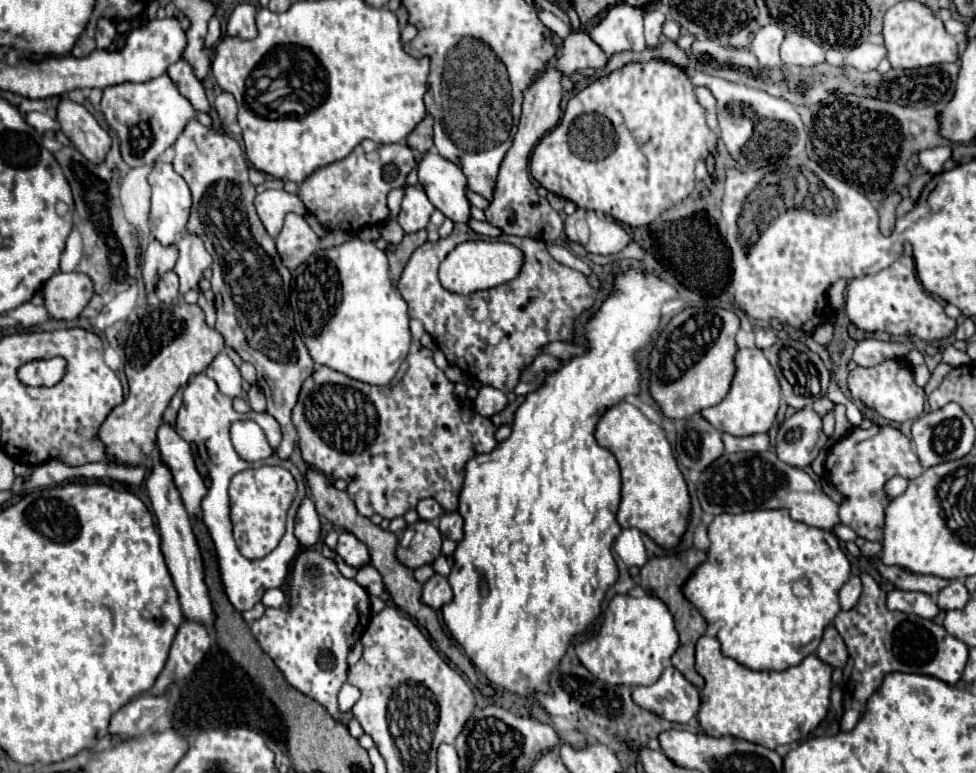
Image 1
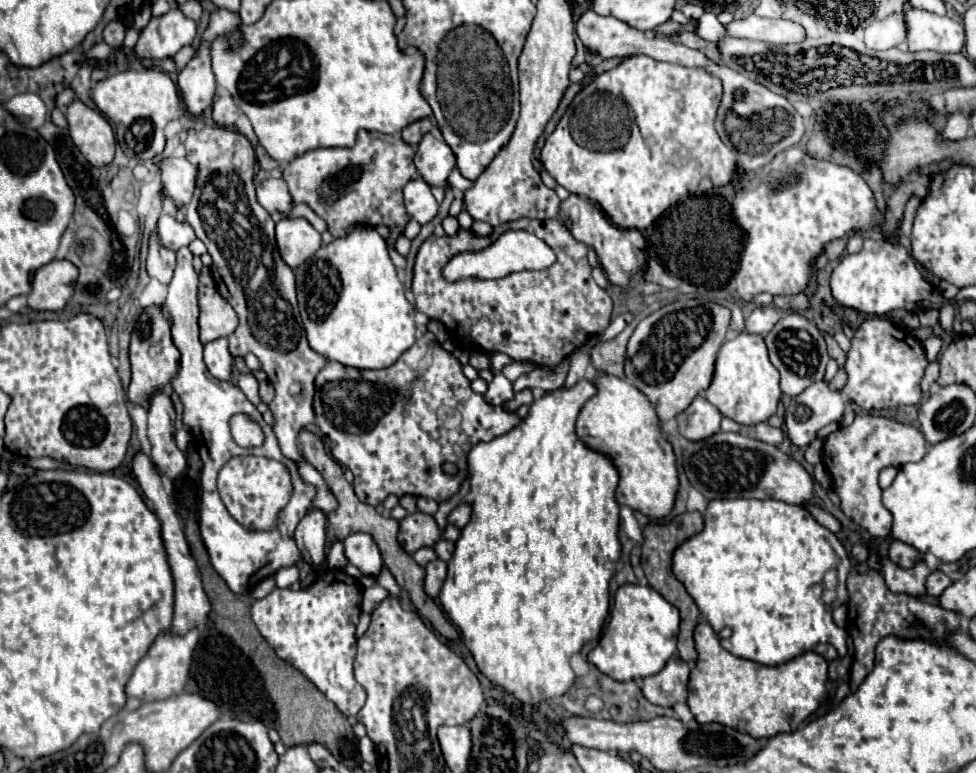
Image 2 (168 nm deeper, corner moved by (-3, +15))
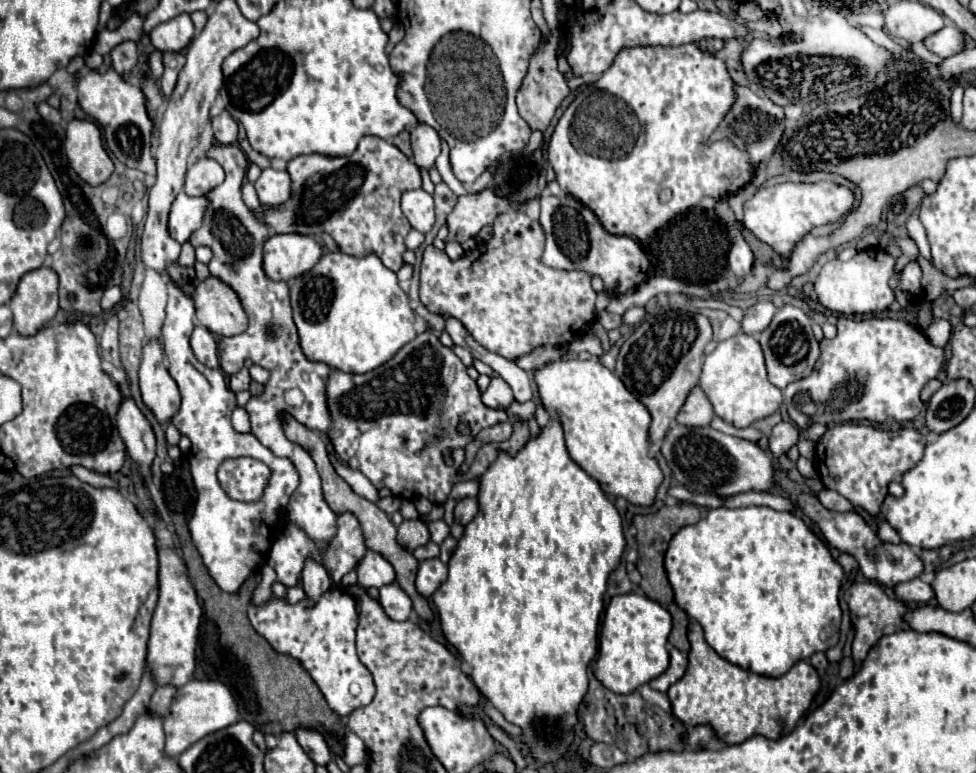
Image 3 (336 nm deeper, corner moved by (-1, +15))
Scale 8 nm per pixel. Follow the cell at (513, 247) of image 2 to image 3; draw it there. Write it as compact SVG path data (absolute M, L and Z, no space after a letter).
M544 194L540 198L538 222L546 234L546 250L542 256L542 262L546 266L558 270L582 270L592 276L600 276L604 282L604 292L612 296L622 296L648 280L650 262L642 252L640 244L628 236L608 234L596 214L584 204L580 204L574 196Z

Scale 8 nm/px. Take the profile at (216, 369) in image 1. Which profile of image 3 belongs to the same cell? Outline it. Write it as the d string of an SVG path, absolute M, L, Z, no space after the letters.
M196 326L192 336L190 336L190 346L194 350L194 356L202 364L206 364L210 368L220 368L218 366L218 342L208 328Z

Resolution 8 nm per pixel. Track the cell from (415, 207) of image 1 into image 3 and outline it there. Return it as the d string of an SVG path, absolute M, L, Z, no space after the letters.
M408 190L402 196L402 212L410 226L422 234L430 232L434 226L434 200L432 194L420 190Z

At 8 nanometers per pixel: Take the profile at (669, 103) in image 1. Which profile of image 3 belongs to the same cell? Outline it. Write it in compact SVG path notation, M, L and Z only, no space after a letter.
M684 44L680 52L672 52L666 46L624 48L594 86L609 94L594 90L580 104L580 112L576 112L576 104L566 108L550 138L548 162L556 172L560 188L588 206L610 234L648 240L668 220L698 206L702 196L716 200L730 198L752 180L754 166L750 164L748 152L738 150L730 140L716 140L708 146L700 144L710 138L736 102L734 80L728 74L726 62L704 52L700 44Z

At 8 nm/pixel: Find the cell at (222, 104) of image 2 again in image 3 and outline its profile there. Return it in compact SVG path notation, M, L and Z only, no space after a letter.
M222 112L212 120L212 130L218 144L228 146L228 144L236 144L238 140L238 124L232 116L228 116L228 112Z

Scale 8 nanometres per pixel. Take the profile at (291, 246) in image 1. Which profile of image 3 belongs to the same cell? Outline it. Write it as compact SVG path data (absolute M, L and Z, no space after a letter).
M272 234L264 244L264 274L274 282L288 282L308 272L322 256L320 244L312 236Z

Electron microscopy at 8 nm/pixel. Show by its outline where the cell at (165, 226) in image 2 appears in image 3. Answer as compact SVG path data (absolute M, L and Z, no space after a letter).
M180 192L172 204L172 210L170 210L170 220L168 220L170 236L174 240L178 240L180 244L188 242L190 234L196 228L200 228L208 204L210 202L206 196L192 198L186 192Z

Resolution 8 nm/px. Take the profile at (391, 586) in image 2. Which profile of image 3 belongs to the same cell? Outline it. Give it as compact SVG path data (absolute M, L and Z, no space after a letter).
M388 584L388 588L380 590L380 604L392 620L406 620L412 612L410 598L396 584Z

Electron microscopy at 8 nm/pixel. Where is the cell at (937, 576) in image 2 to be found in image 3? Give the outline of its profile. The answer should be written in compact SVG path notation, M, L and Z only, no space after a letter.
M912 578L908 582L900 582L894 586L892 590L896 594L898 600L906 602L906 604L920 604L920 602L928 602L932 598L932 588L930 584L922 582L920 578Z

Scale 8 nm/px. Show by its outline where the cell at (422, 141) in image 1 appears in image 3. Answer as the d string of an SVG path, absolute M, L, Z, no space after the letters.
M404 130L404 132L400 132L396 138L394 138L394 146L402 152L402 154L406 154L410 160L412 160L412 150L410 150L410 134Z

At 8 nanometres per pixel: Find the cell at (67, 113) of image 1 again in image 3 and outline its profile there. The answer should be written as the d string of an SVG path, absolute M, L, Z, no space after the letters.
M72 120L66 126L66 156L74 172L90 186L104 184L114 164L102 146L100 130L94 122Z

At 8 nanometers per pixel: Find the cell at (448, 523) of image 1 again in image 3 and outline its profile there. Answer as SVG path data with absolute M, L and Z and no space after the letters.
M464 498L456 504L454 508L454 520L460 522L462 526L466 526L478 512L478 500L476 498Z

